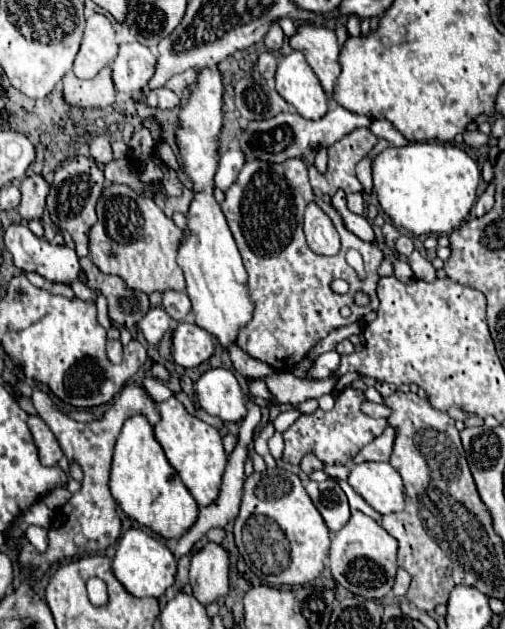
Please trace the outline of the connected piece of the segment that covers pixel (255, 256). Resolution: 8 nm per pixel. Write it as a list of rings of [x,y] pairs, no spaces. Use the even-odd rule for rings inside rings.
[[[288,158],[282,164],[270,164],[264,160],[246,162],[240,178],[226,190],[226,198],[220,206],[248,270],[248,288],[256,304],[252,322],[238,338],[238,346],[252,358],[270,364],[278,372],[290,372],[294,364],[298,364],[306,352],[332,330],[360,322],[366,314],[378,310],[380,302],[376,296],[376,284],[380,280],[378,266],[382,264],[382,252],[374,244],[348,232],[334,206],[314,196],[306,178],[306,164],[300,158]],[[310,202],[322,206],[340,234],[342,248],[336,256],[314,256],[306,244],[302,216]],[[350,248],[358,250],[364,258],[364,280],[360,280],[356,270],[346,264],[346,252]],[[334,278],[350,282],[350,290],[346,294],[336,294],[330,288]],[[358,290],[364,290],[370,296],[370,304],[364,308],[354,304],[354,294]],[[342,306],[352,310],[348,318],[340,316]]]

